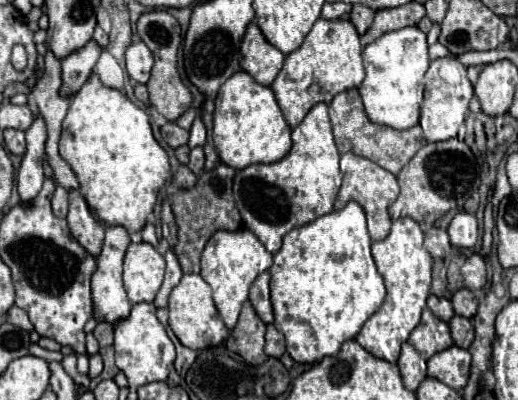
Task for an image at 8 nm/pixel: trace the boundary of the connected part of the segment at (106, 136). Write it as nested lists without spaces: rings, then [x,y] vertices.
[[[93,74],[85,86],[73,96],[69,112],[63,120],[63,136],[59,142],[59,154],[67,160],[79,180],[79,192],[85,196],[89,208],[105,226],[123,226],[129,234],[141,232],[147,224],[147,216],[153,212],[157,194],[169,176],[167,152],[157,144],[151,132],[149,116],[135,106],[123,92],[103,86]]]

